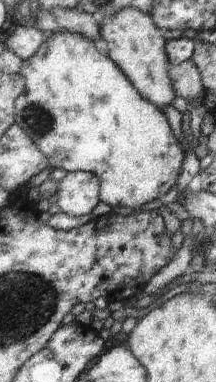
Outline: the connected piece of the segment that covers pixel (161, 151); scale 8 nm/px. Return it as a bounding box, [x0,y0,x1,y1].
[16,31,186,209]

